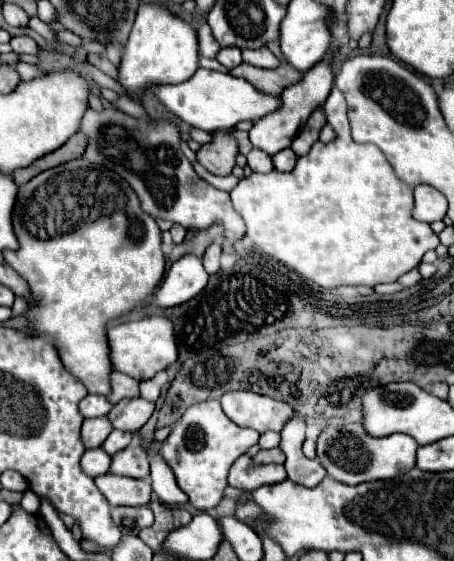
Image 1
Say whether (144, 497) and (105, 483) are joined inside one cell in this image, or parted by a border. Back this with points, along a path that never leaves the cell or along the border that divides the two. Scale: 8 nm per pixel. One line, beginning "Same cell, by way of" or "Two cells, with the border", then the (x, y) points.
Same cell, by way of (123, 496)

